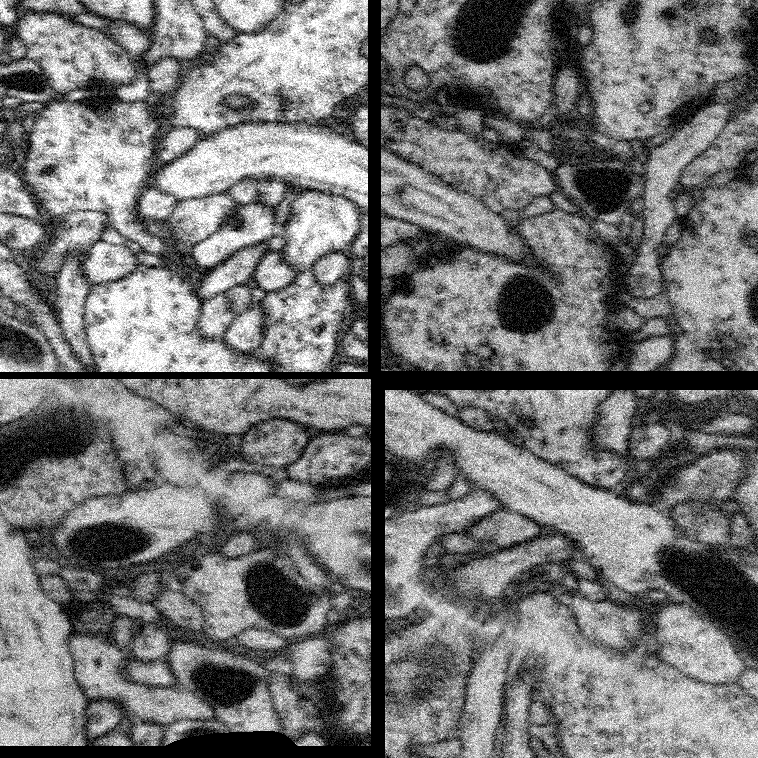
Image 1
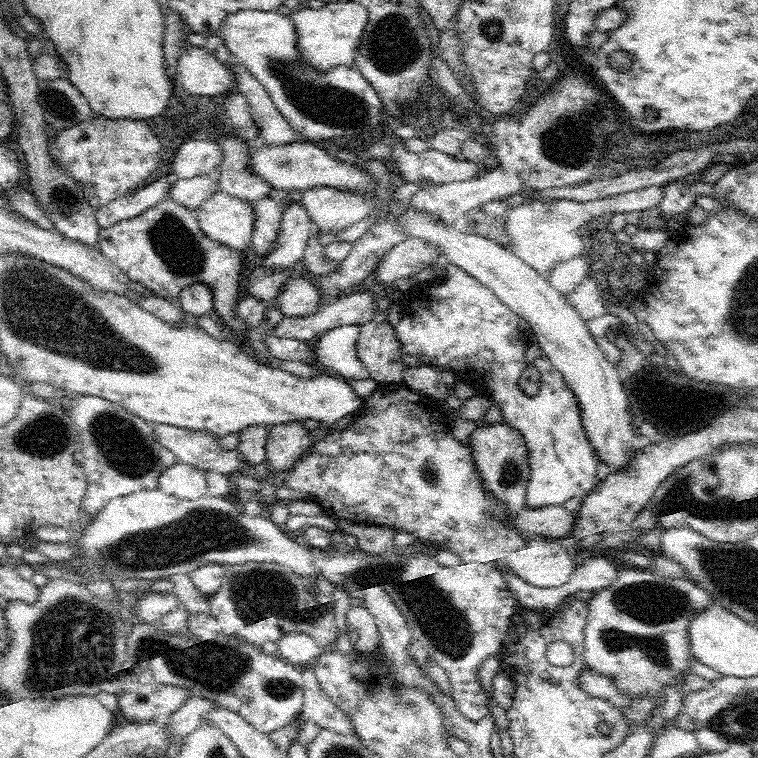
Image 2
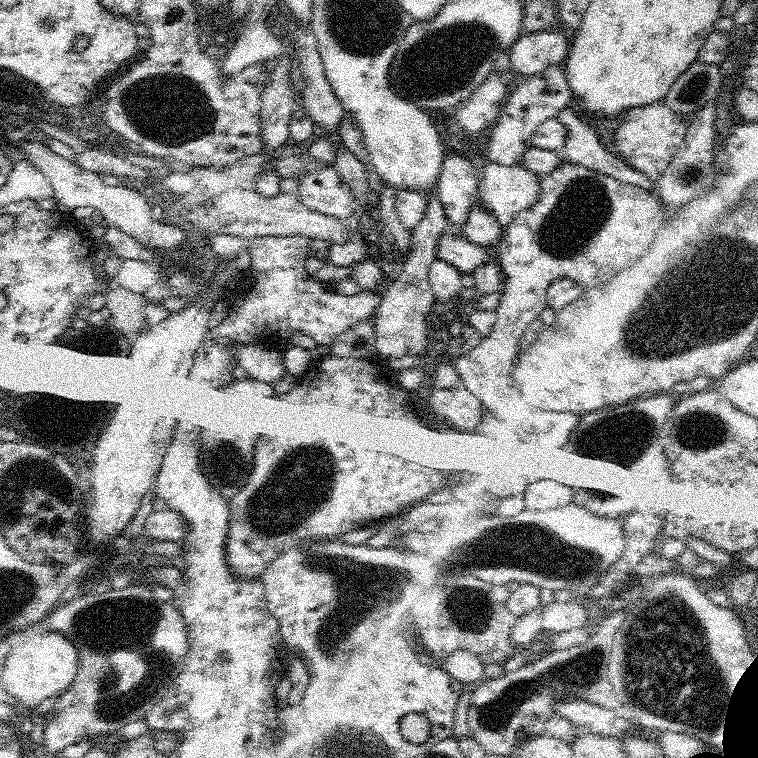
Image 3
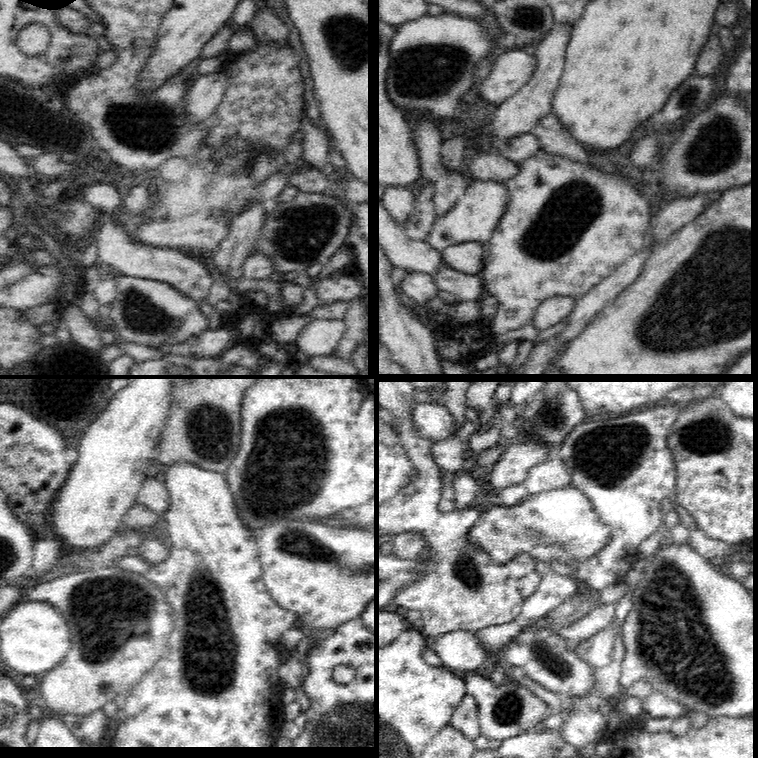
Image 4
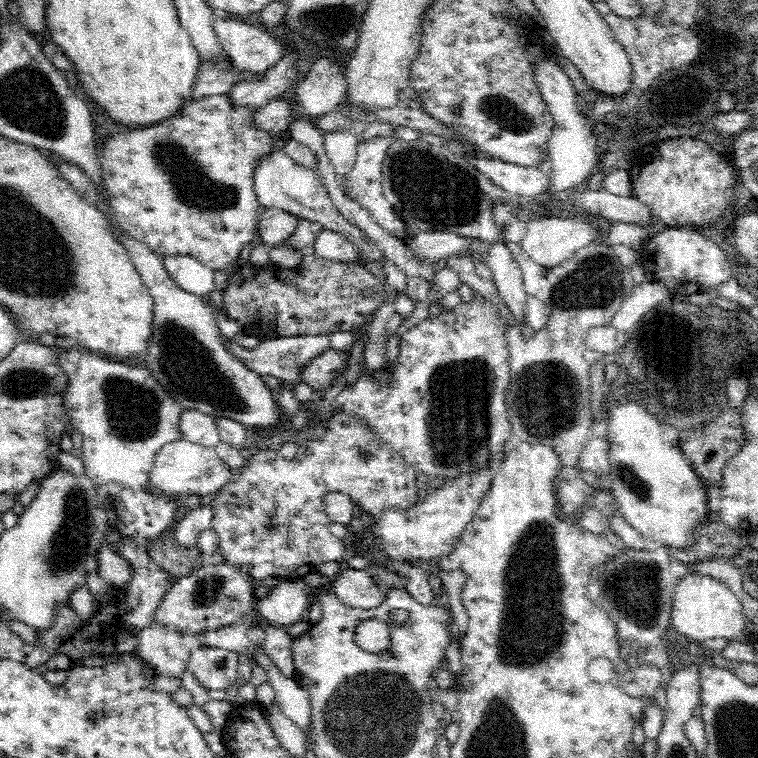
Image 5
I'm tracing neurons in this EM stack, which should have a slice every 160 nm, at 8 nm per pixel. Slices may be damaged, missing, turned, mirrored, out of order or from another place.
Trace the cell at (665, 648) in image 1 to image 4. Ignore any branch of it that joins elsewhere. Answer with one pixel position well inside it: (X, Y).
(32, 637)

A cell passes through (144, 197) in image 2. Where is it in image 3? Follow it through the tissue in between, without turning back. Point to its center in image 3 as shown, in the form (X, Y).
(582, 147)

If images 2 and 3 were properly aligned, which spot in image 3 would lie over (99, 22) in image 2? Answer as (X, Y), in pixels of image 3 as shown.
(650, 3)

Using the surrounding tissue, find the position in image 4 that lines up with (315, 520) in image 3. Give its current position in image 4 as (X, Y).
(307, 503)

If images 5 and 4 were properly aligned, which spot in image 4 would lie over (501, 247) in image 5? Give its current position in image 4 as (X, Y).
(240, 285)

